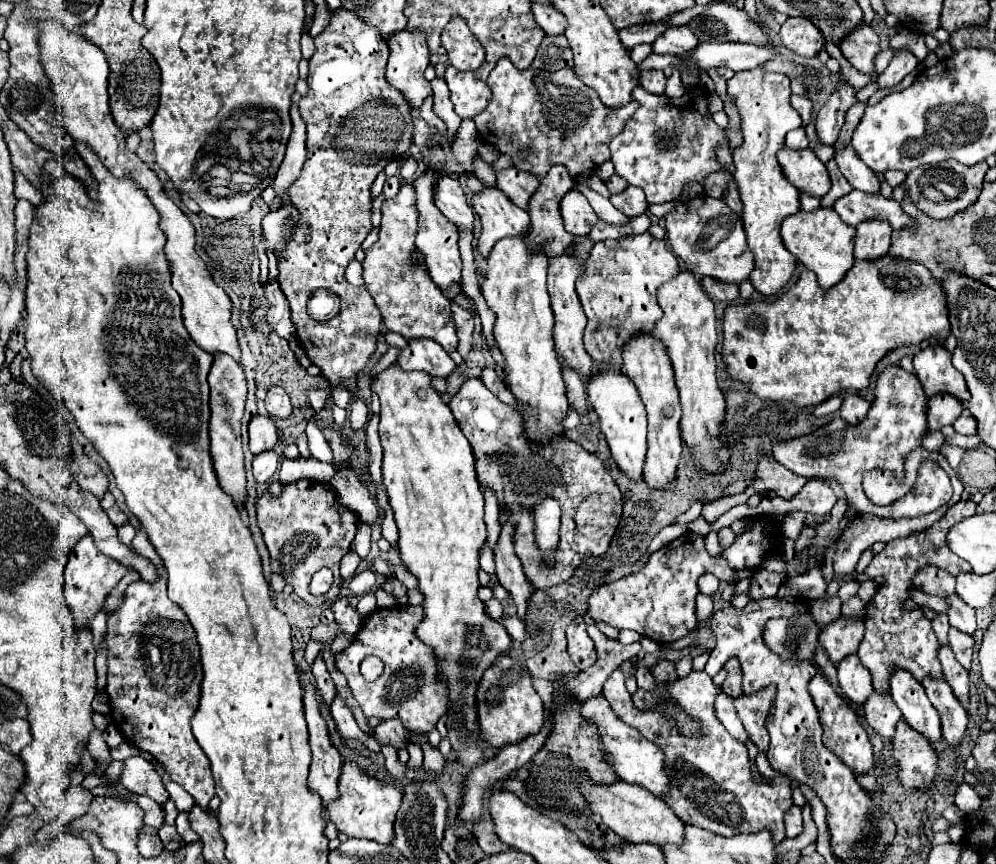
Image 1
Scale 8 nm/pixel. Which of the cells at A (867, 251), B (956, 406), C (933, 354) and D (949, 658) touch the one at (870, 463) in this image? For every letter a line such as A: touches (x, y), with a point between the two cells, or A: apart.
A: apart
B: touches (927, 413)
C: touches (920, 384)
D: apart

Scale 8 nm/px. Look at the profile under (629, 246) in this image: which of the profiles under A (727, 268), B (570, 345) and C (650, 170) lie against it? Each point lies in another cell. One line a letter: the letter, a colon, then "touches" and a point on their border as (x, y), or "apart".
A: touches (672, 251)
B: touches (583, 309)
C: apart

